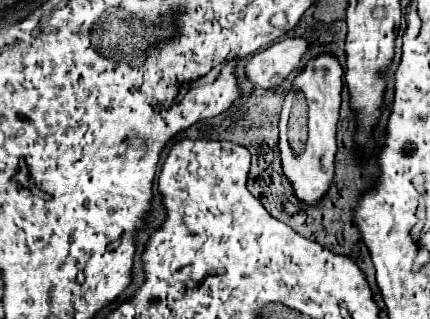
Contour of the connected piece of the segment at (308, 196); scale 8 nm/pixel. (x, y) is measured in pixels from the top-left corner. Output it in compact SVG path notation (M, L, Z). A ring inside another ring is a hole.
M321 54L313 62L307 62L305 68L295 76L293 90L287 92L281 120L279 120L279 150L281 150L281 162L283 172L291 180L295 196L307 204L315 204L331 186L333 180L333 158L335 158L335 128L339 120L339 104L341 104L341 88L343 88L343 68L339 64L339 58L335 54ZM297 94L303 94L309 108L309 138L305 142L305 148L301 154L293 154L293 148L287 138L287 120L289 110L297 98Z

